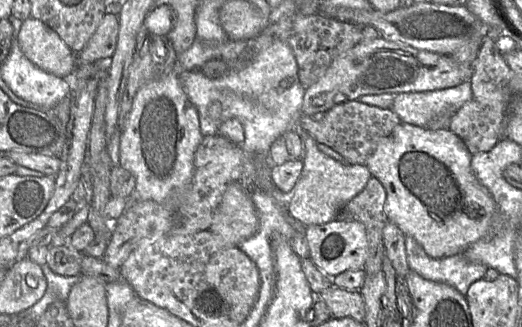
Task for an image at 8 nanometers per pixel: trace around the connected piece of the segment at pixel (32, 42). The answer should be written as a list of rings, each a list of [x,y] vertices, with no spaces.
[[[32,16],[22,21],[18,42],[25,57],[43,71],[65,78],[76,68],[76,53],[55,31]]]

